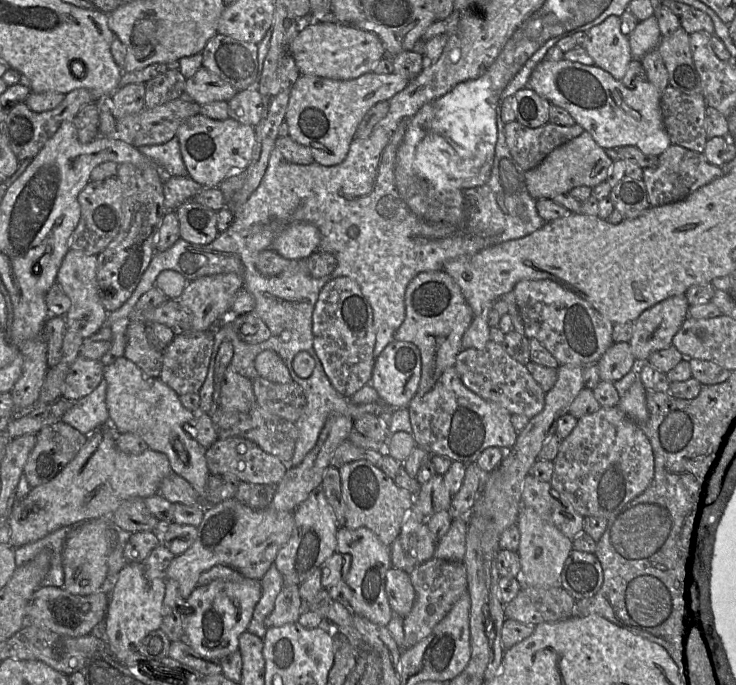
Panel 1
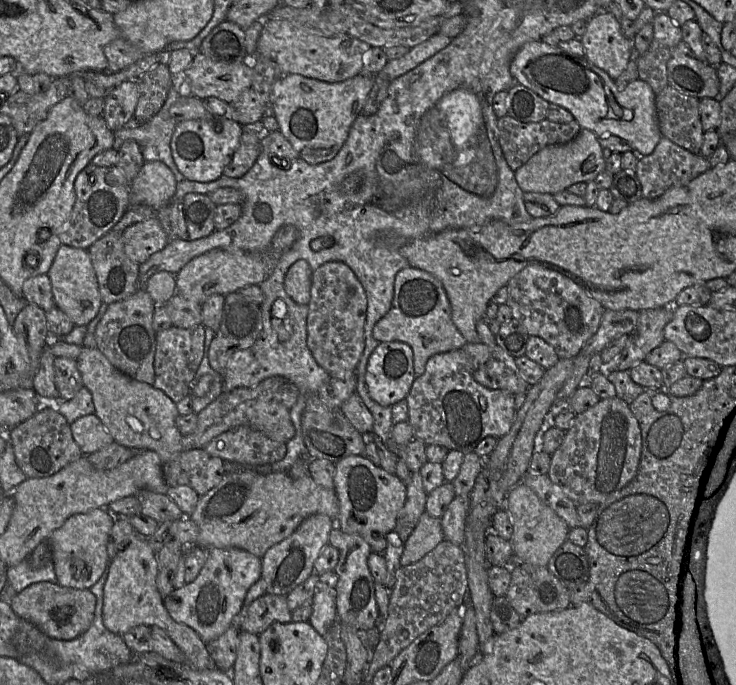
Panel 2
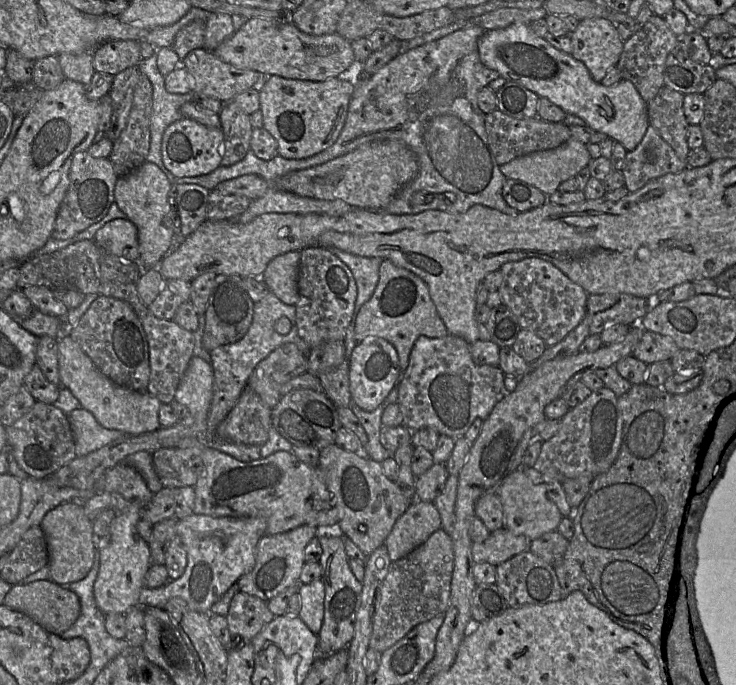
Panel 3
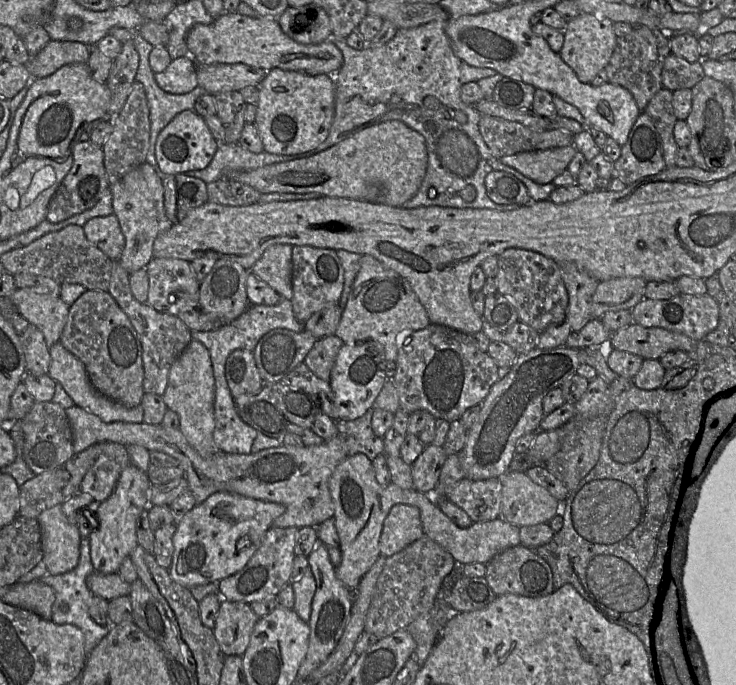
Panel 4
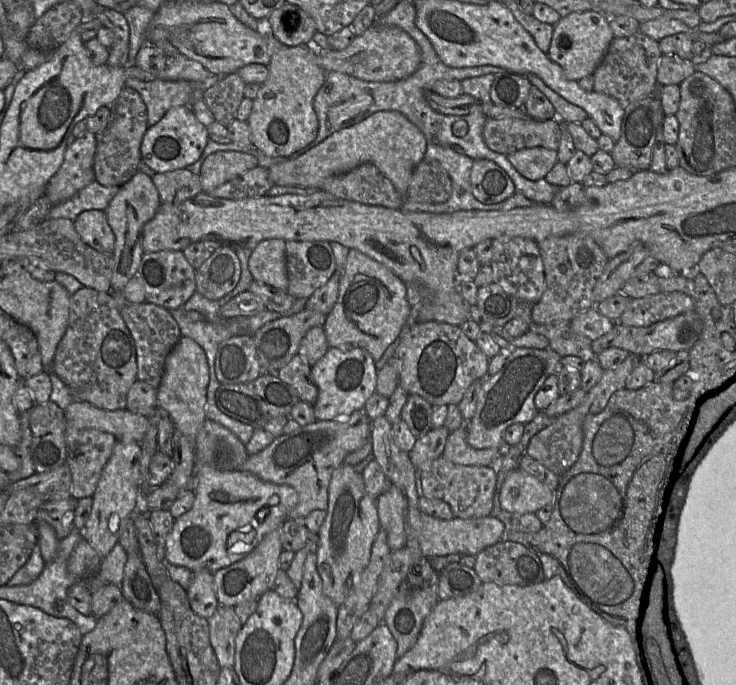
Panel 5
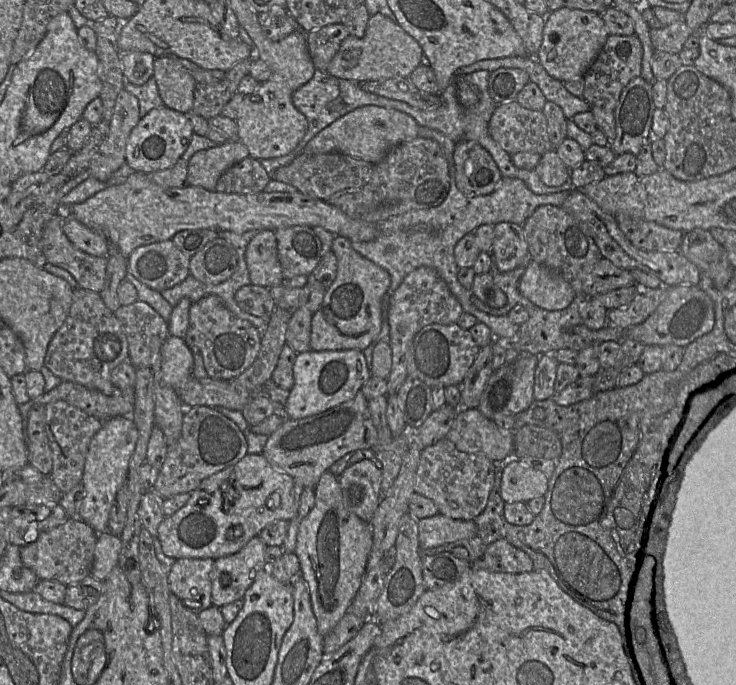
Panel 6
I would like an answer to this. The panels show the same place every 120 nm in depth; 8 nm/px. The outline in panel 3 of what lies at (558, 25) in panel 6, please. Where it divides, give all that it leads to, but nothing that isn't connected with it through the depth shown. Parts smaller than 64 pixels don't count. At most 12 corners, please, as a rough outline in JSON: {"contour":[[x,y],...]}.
{"contour":[[606,18],[580,20],[571,55],[597,82],[616,66],[624,41]]}

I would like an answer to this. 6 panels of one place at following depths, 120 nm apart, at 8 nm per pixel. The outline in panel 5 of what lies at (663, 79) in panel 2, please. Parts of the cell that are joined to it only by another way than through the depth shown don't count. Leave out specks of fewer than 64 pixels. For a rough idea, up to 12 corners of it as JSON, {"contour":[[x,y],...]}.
{"contour":[[615,37],[593,73],[593,91],[624,109],[654,96],[659,42]]}

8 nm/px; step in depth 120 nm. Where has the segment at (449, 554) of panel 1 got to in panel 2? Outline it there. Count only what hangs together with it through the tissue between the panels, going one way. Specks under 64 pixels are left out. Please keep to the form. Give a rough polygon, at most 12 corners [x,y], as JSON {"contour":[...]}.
{"contour":[[469,497],[442,516],[444,539],[463,548]]}

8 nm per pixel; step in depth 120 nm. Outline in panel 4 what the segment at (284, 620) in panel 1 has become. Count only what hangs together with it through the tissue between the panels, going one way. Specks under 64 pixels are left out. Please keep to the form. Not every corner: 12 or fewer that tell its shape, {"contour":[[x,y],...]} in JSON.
{"contour":[[222,600],[213,633],[225,656],[243,656],[259,618]]}

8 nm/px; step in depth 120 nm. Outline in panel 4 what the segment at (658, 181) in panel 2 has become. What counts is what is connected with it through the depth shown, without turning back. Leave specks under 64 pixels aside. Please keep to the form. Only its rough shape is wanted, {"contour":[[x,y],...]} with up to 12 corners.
{"contour":[[642,111],[614,177],[631,185],[665,168],[660,134]]}

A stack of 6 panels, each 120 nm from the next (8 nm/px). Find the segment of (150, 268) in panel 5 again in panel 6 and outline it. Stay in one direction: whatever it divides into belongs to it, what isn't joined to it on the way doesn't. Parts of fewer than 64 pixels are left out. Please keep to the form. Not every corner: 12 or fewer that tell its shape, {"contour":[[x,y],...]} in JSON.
{"contour":[[172,240],[135,248],[129,274],[158,292],[190,274]]}

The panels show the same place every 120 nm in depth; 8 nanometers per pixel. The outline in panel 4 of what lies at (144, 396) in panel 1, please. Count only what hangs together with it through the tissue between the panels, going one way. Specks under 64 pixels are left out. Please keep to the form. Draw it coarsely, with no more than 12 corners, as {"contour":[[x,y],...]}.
{"contour":[[59,341],[48,371],[74,404],[103,422],[142,423],[92,386],[84,364]]}

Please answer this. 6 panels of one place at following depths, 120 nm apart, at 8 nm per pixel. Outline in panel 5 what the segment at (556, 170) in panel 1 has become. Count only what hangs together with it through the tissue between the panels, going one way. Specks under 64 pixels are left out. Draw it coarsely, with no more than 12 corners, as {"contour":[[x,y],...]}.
{"contour":[[525,148],[506,157],[522,176],[545,178],[557,150]]}

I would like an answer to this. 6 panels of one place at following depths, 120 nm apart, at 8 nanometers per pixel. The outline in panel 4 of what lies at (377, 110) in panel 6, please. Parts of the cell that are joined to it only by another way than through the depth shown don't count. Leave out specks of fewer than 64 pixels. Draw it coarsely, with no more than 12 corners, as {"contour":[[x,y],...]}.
{"contour":[[401,120],[309,157],[227,174],[261,194],[403,206],[427,171],[424,136]]}

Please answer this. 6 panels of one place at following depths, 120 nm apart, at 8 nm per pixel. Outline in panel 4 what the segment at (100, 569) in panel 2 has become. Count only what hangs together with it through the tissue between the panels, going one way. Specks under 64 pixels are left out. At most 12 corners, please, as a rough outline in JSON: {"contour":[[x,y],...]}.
{"contour":[[61,505],[44,510],[42,561],[48,574],[73,570],[82,539]]}

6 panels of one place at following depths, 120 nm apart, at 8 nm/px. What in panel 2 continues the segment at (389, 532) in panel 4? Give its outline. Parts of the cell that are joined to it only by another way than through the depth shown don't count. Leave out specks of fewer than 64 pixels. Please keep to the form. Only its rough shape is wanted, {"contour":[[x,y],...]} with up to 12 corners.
{"contour":[[425,511],[404,544],[400,567],[418,562],[443,539]]}

